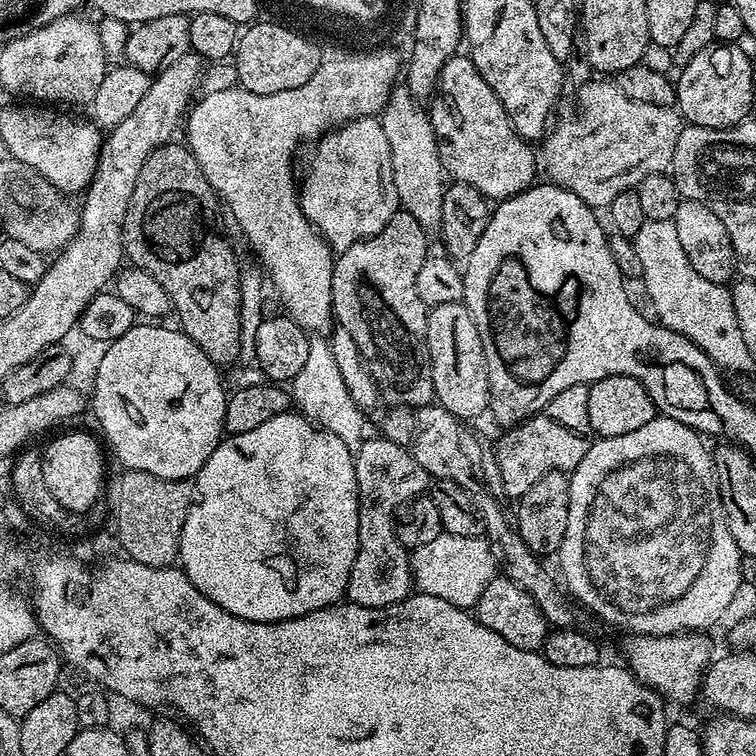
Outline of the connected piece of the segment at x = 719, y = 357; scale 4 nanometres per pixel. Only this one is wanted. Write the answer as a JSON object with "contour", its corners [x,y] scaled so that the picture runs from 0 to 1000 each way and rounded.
{"contour":[[[853,291],[849,304],[844,304],[839,313],[839,323],[841,344],[852,364],[852,381],[868,411],[866,422],[888,439],[913,447],[913,452],[922,455],[947,480],[948,487],[960,492],[993,493],[989,491],[996,491],[997,483],[972,421],[967,385],[959,377],[929,368],[929,362],[913,352],[889,292]]]}

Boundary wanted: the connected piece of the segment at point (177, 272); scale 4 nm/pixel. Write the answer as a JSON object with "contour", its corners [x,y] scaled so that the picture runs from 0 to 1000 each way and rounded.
{"contour":[[[224,188],[205,196],[177,241],[177,257],[172,257],[159,306],[164,336],[173,353],[193,357],[209,368],[214,384],[220,384],[230,418],[233,413],[238,422],[237,438],[245,439],[287,484],[311,483],[311,476],[320,471],[316,423],[316,360],[320,349],[317,344],[312,345],[308,324],[283,300],[288,275],[280,271],[283,255],[272,230],[267,230],[254,200],[242,189],[233,189]]]}

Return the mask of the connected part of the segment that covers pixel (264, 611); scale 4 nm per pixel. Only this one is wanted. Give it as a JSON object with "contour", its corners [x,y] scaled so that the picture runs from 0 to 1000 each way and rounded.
{"contour":[[[382,542],[347,558],[336,569],[313,577],[298,575],[291,589],[272,606],[272,611],[257,631],[257,665],[246,680],[246,690],[238,713],[237,750],[257,770],[259,779],[272,791],[282,794],[294,807],[331,823],[361,825],[369,820],[382,820],[410,812],[415,807],[435,804],[438,799],[451,798],[460,780],[463,754],[474,733],[474,675],[476,673],[476,649],[471,642],[471,610],[468,598],[459,593],[451,579],[414,561],[411,556],[390,544]]]}

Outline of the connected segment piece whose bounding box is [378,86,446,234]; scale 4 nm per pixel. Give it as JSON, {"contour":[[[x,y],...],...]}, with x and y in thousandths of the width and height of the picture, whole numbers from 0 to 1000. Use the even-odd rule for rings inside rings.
{"contour":[[[538,115],[520,116],[500,157],[505,172],[511,172],[511,188],[516,188],[516,214],[521,225],[521,246],[526,251],[529,275],[553,288],[553,299],[571,310],[585,294],[585,262],[590,247],[590,229],[577,192],[577,179],[566,149],[541,124]]]}

